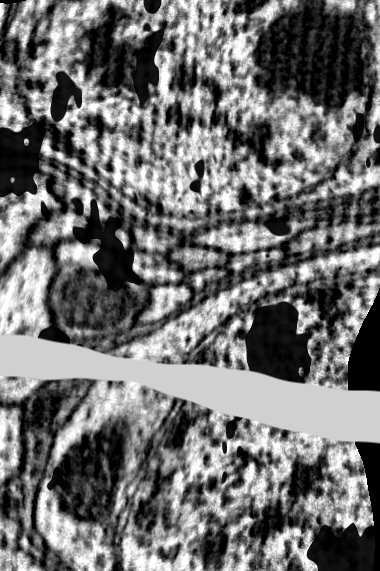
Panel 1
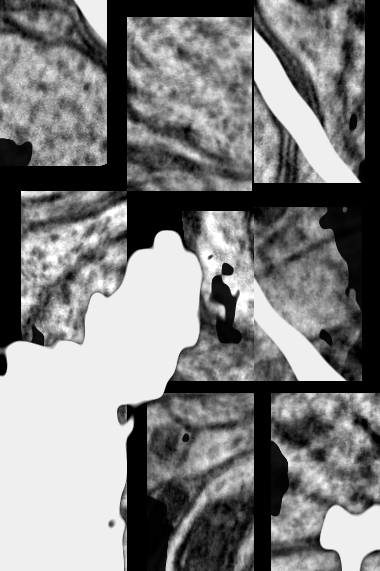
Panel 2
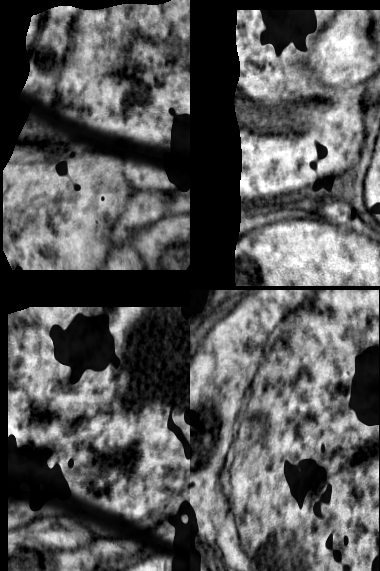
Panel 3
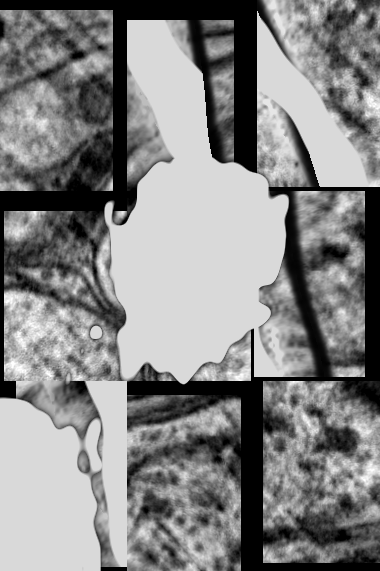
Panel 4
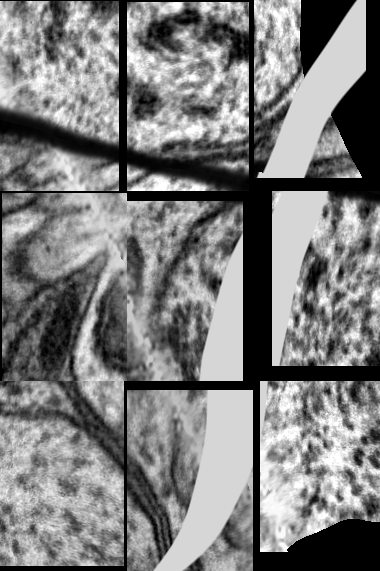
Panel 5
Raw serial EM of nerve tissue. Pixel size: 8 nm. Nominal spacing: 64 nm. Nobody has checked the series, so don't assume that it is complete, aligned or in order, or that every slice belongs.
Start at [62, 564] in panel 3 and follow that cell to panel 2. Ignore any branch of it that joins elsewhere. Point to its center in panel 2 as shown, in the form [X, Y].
[211, 449]

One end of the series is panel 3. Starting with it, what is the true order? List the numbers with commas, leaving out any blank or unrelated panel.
3, 1, 4, 2, 5

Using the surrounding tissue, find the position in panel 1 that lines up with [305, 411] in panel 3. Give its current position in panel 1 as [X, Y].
[206, 476]

